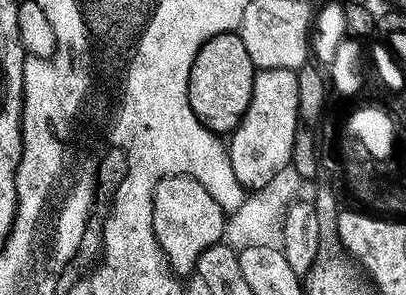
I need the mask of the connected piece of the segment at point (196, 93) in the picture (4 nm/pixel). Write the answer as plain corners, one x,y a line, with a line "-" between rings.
239,33
218,34
205,40
193,60
187,89
189,104
197,120
201,120
201,124
214,134
230,135
239,127
239,121
249,108
256,73
257,67
253,64
249,51
245,49

